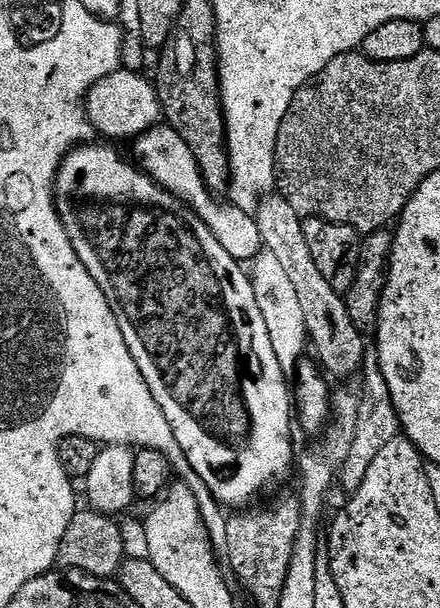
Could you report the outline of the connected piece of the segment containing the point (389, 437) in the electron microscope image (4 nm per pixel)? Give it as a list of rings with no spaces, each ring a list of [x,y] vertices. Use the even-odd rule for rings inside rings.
[[[374,342],[367,344],[363,355],[363,388],[359,397],[359,409],[357,410],[357,427],[353,433],[353,446],[349,446],[349,458],[345,458],[343,467],[339,469],[338,483],[343,484],[347,494],[358,492],[361,482],[365,480],[365,474],[369,474],[369,466],[389,442],[400,439],[401,429],[399,415],[393,406],[393,398],[389,394],[389,386],[385,383],[385,374],[381,374],[381,358]]]

